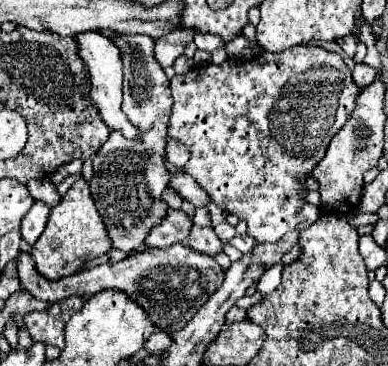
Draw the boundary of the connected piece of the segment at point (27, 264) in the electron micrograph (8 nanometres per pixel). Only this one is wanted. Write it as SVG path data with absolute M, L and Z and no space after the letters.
M181 243L165 249L137 253L135 257L123 259L119 263L109 261L105 265L79 271L77 275L59 281L49 281L43 275L37 275L37 269L33 267L33 257L27 251L21 251L17 255L17 273L25 291L35 295L35 299L49 303L57 303L71 295L87 297L103 289L121 289L149 313L151 321L159 329L165 329L169 333L185 327L185 323L189 323L189 317L193 317L197 309L209 299L209 295L213 295L213 291L223 283L223 271L215 259L209 259L209 255L201 255Z

